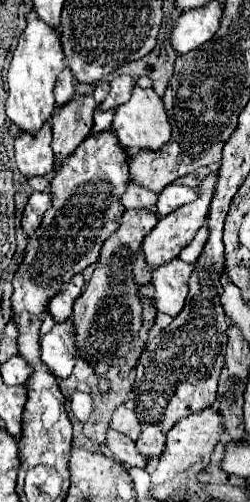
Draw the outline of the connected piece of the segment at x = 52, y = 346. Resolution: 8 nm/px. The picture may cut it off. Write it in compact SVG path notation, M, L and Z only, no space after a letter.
M57 322L41 338L41 360L57 378L67 378L75 366L75 344L71 338L71 322Z

